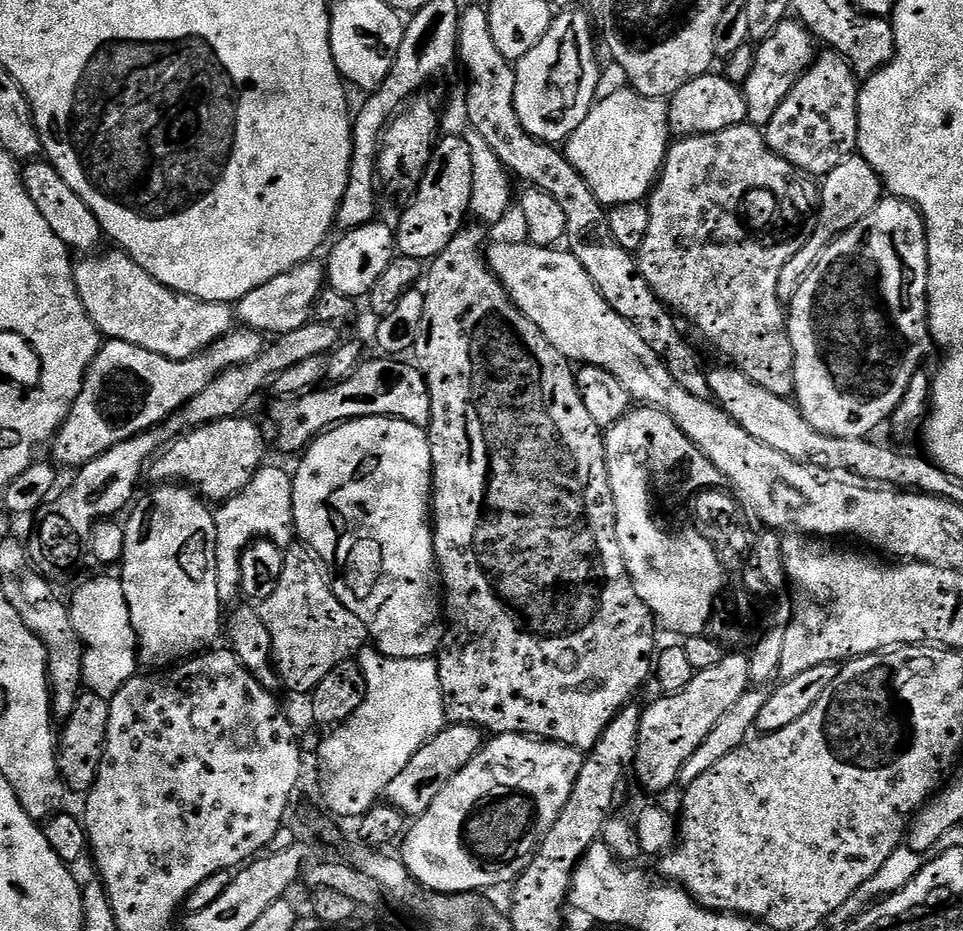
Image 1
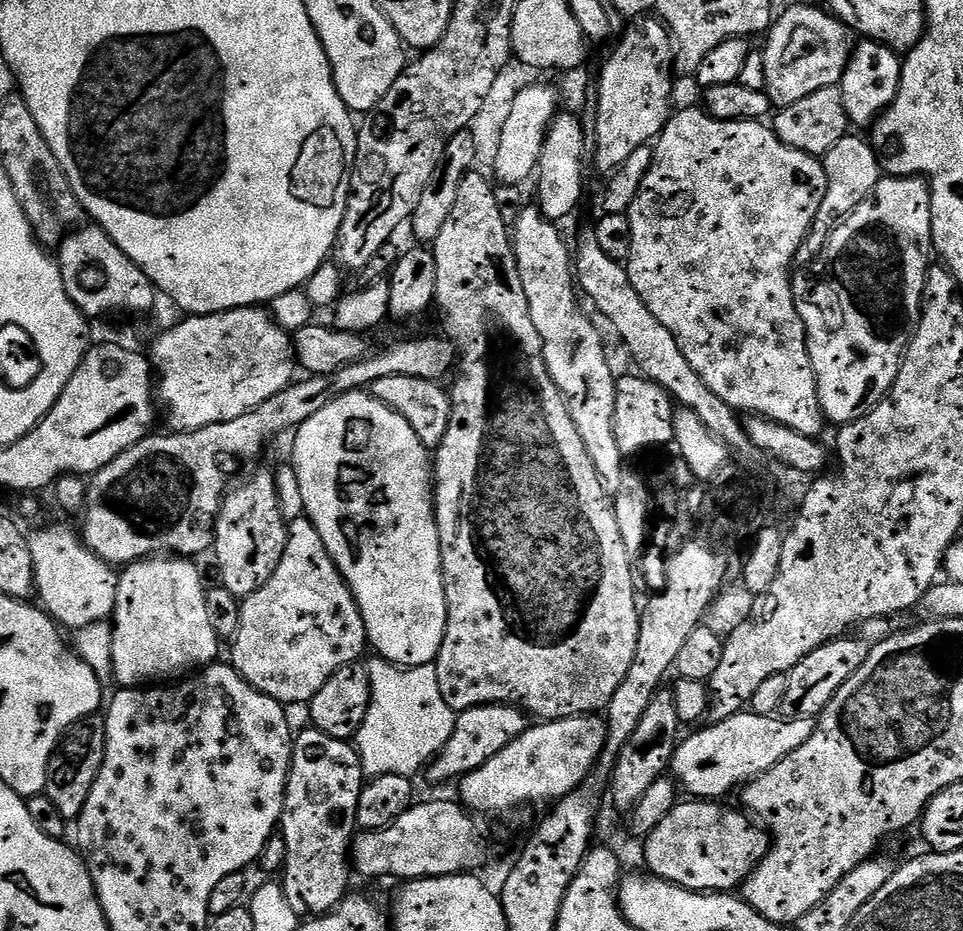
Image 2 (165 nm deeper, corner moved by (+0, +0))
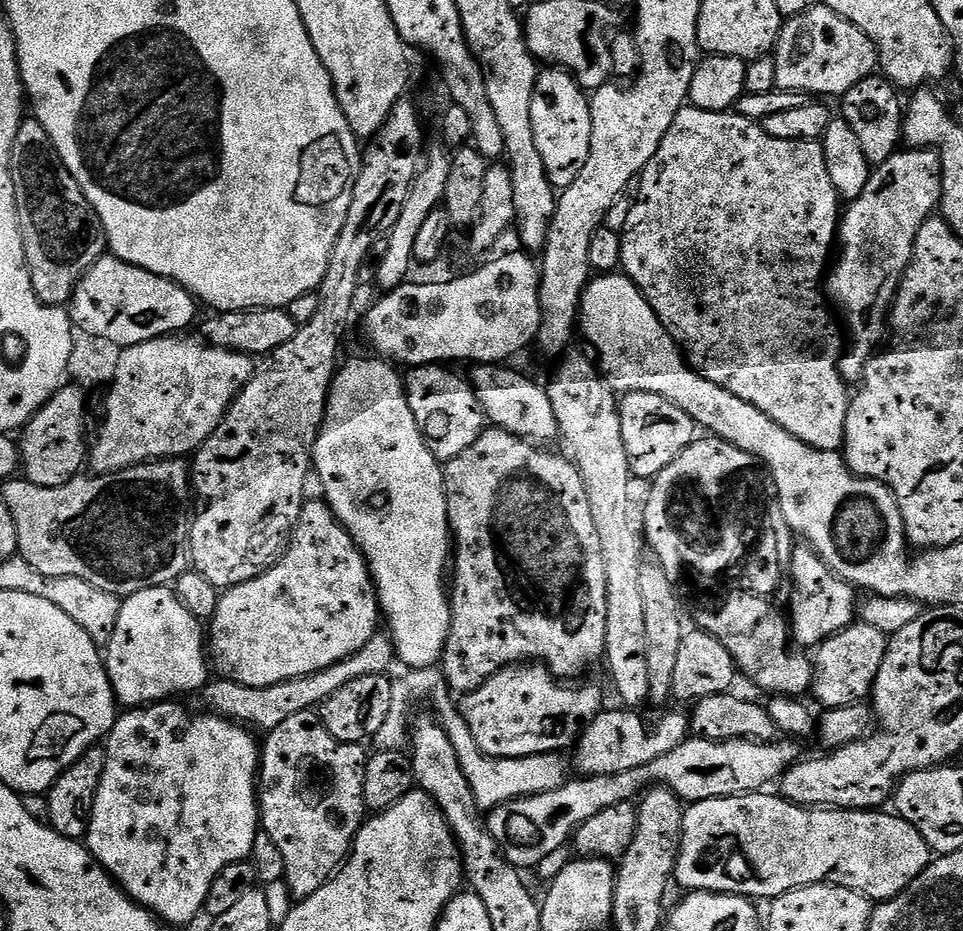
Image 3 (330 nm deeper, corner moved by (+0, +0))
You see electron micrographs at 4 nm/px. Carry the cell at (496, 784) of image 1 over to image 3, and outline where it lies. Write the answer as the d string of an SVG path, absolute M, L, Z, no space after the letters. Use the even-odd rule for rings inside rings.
M602 710L580 733L575 745L577 773L584 776L617 776L626 770L646 766L662 754L670 754L690 736L690 720L680 712L665 711L657 724L648 725L636 710Z

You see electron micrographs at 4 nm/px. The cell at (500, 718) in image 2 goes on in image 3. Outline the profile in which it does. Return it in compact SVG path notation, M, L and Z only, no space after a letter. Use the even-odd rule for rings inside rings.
M525 662L523 664L513 664L510 668L503 668L498 674L494 674L489 680L485 682L481 688L467 693L459 701L458 707L460 712L466 718L466 722L470 726L470 734L474 734L474 738L478 742L480 749L488 756L494 758L522 758L523 756L541 756L543 752L551 752L553 754L563 753L563 748L571 749L575 745L579 735L583 732L586 725L589 724L592 719L598 715L600 711L605 707L604 696L600 693L600 688L596 684L580 684L577 683L576 689L572 689L571 683L563 680L557 680L551 672L548 671L545 665L539 662Z

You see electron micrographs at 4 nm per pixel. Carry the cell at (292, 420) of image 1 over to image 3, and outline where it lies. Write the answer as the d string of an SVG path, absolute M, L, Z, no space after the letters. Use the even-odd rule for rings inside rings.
M422 364L407 369L403 377L404 392L410 402L410 410L414 414L414 422L418 422L418 430L424 435L428 449L434 458L447 462L458 458L462 450L470 450L474 442L486 430L486 417L478 400L478 394L472 389L471 379L451 372L451 367L438 364Z

